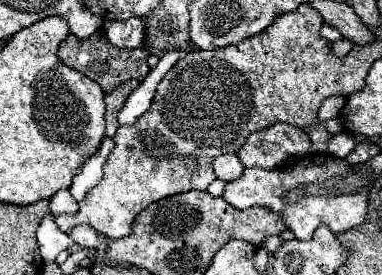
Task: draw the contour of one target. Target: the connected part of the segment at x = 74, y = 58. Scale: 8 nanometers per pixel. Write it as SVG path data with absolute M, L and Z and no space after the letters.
M96 32L92 34L90 38L86 40L80 40L72 34L68 34L68 38L60 44L58 48L58 58L60 62L64 62L66 66L78 70L80 74L92 78L94 82L98 82L102 86L102 90L108 94L112 92L116 86L120 86L122 82L130 80L130 78L138 78L138 80L144 80L146 74L150 72L148 64L146 64L146 50L144 48L136 48L136 50L120 50L120 48L114 48L106 38L104 38L104 32Z

